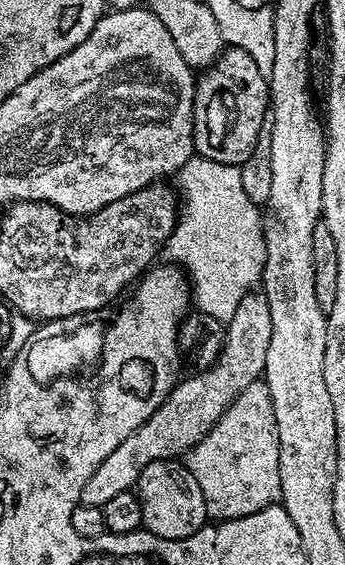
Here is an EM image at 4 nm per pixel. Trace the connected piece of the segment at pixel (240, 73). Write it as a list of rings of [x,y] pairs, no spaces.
[[[226,47],[220,57],[196,79],[193,101],[193,147],[202,158],[240,166],[251,156],[258,134],[266,125],[269,86],[255,60],[243,49]]]

